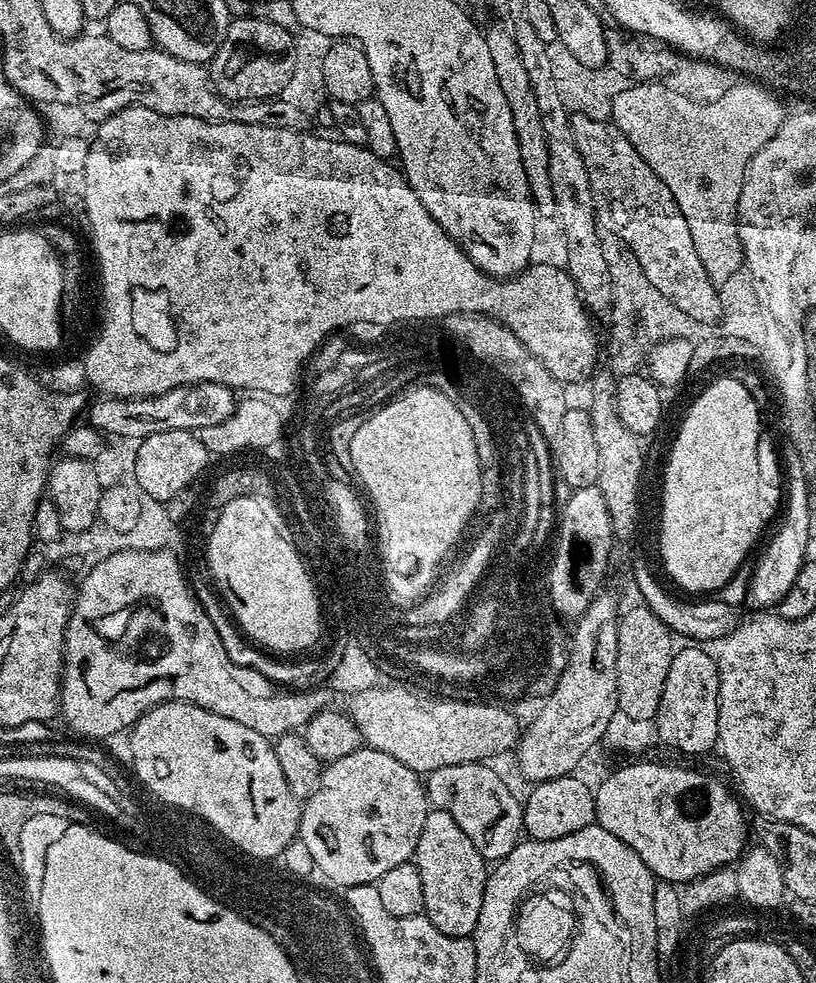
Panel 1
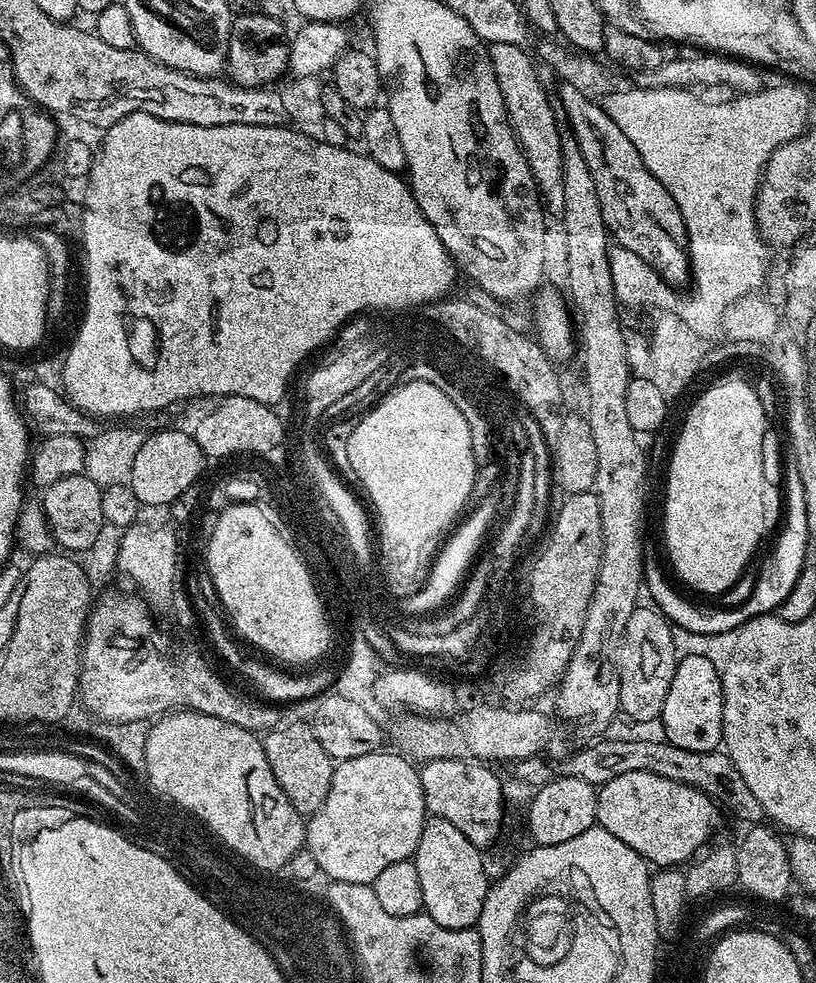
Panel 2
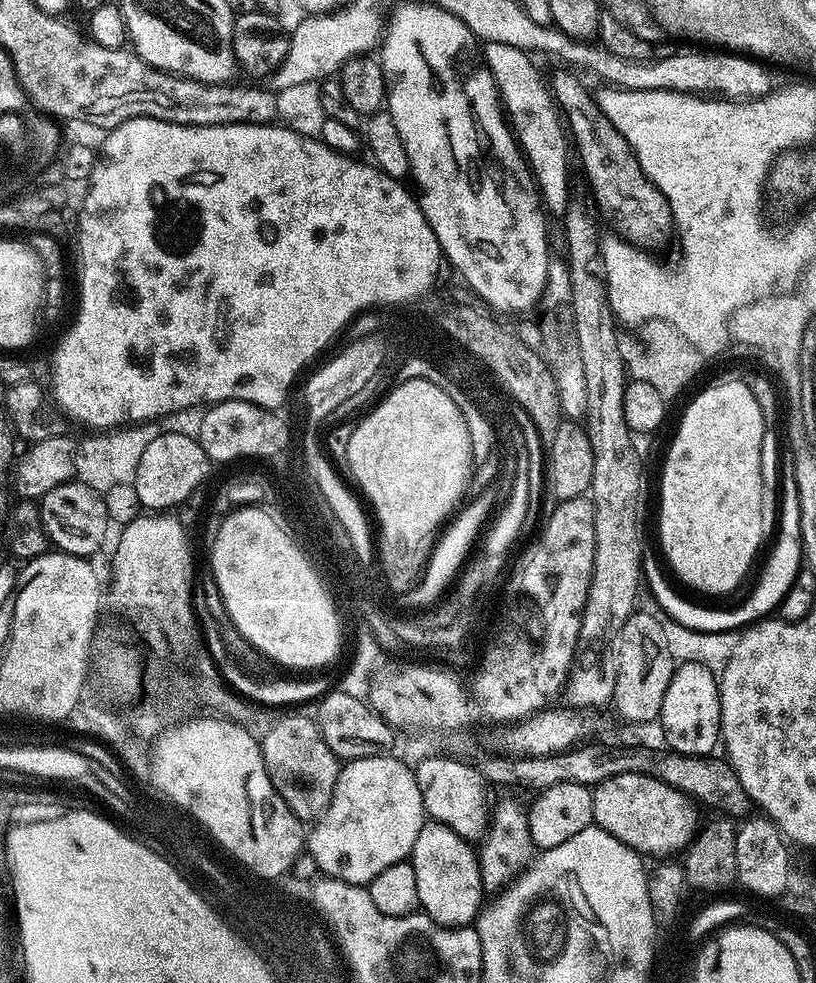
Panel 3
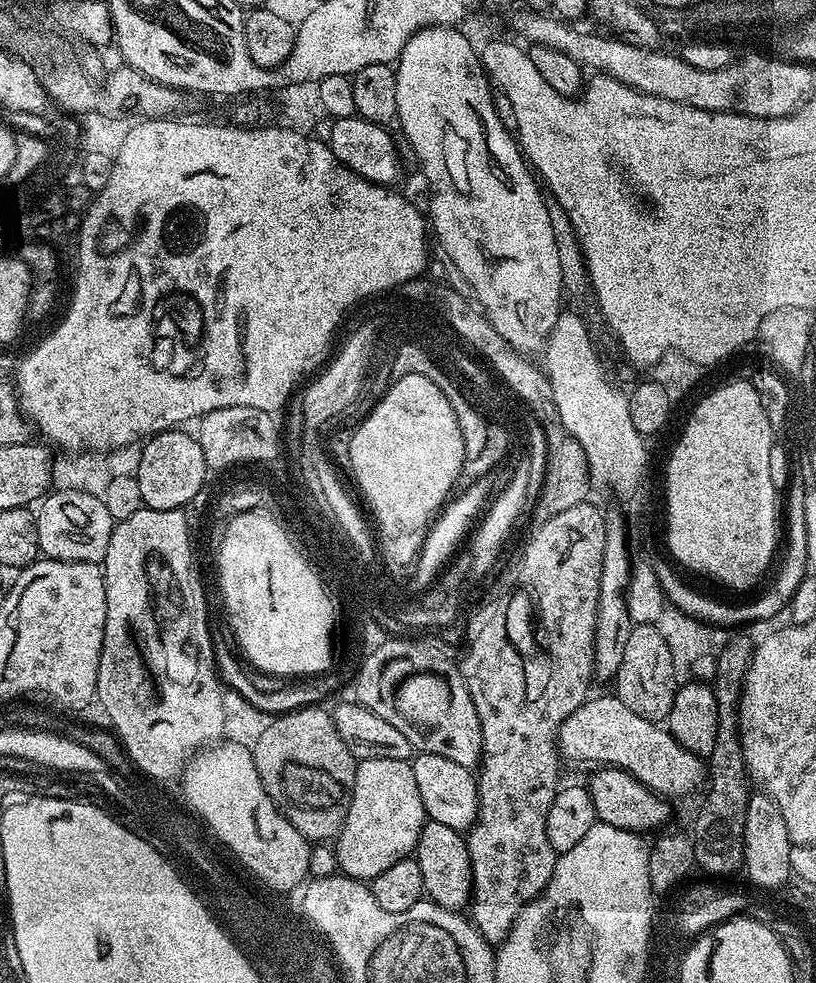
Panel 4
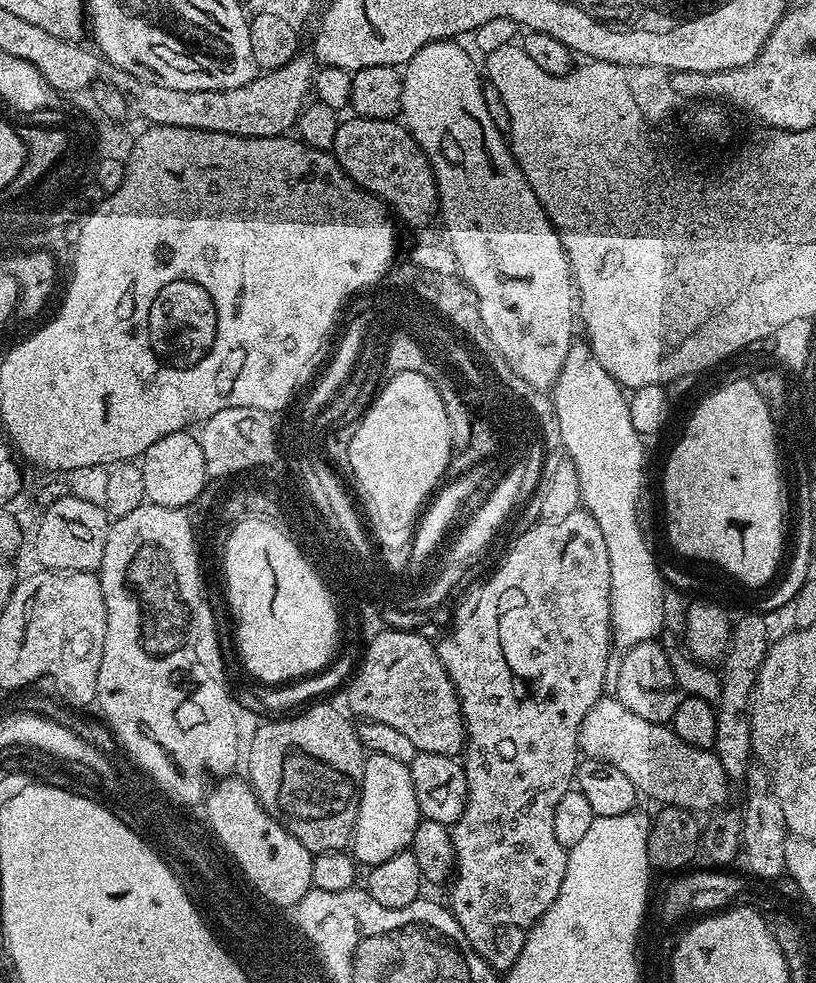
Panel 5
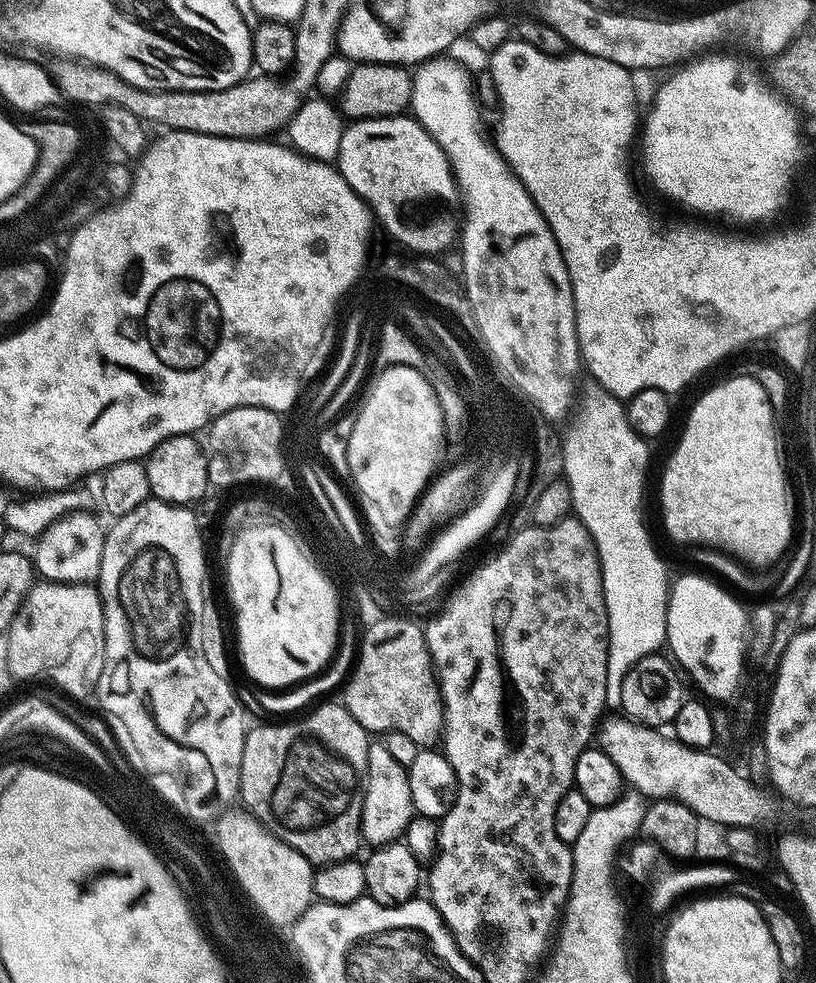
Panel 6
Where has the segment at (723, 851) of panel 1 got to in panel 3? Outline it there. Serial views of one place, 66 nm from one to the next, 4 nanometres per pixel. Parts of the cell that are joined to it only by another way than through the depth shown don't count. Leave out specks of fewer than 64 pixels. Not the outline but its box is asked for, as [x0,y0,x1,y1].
[592,772,698,858]

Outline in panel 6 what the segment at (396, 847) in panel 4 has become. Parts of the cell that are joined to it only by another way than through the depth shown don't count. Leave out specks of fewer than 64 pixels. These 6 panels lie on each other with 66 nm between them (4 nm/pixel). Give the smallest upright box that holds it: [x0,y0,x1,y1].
[360,742,414,846]

